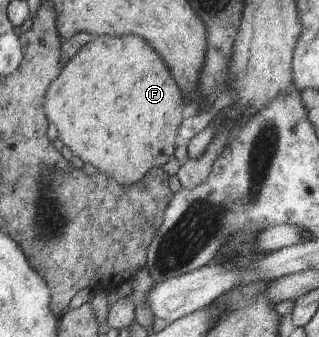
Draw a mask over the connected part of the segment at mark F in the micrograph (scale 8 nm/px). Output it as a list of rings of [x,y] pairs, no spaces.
[[[105,35],[97,36],[95,41],[87,42],[79,51],[70,58],[69,62],[62,66],[60,74],[49,84],[46,93],[46,102],[44,103],[45,115],[53,125],[58,129],[58,137],[67,145],[77,157],[81,157],[85,163],[91,163],[93,167],[97,167],[98,171],[113,178],[119,185],[133,185],[139,179],[143,179],[151,168],[162,167],[173,157],[177,145],[177,129],[183,121],[183,95],[177,89],[177,83],[173,81],[173,75],[169,73],[167,65],[161,61],[161,57],[157,55],[157,51],[147,43],[141,41],[141,37],[105,37]]]

